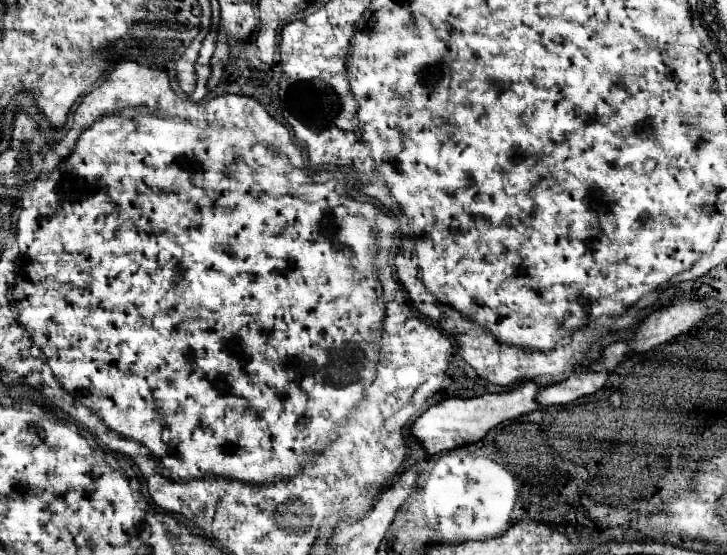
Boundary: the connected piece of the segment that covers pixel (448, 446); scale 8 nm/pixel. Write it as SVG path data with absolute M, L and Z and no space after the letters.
M524 382L516 386L510 392L500 392L500 394L482 394L476 398L448 398L442 400L440 404L432 406L426 410L410 428L410 436L416 438L416 442L426 450L426 454L438 454L446 450L454 450L466 444L472 444L480 440L488 430L498 426L504 420L522 416L524 412L532 412L538 408L536 402L538 394L538 384L534 382Z

